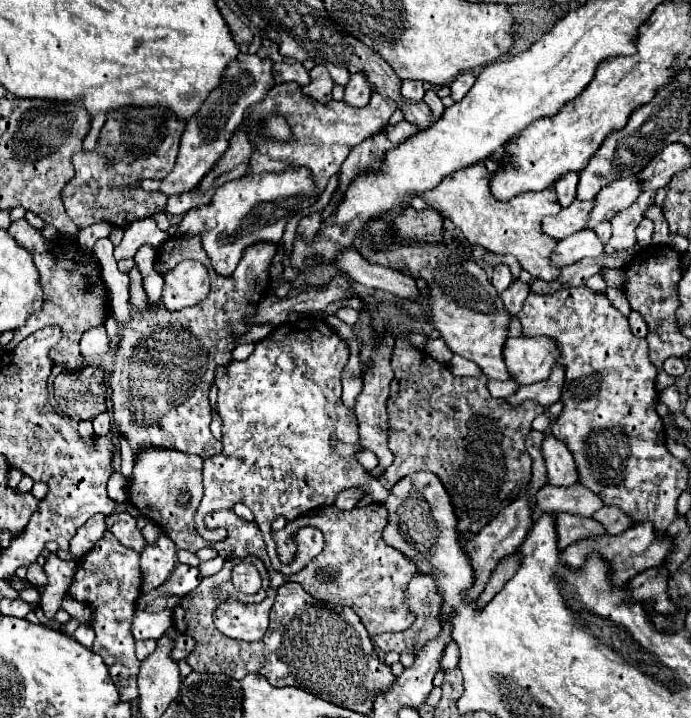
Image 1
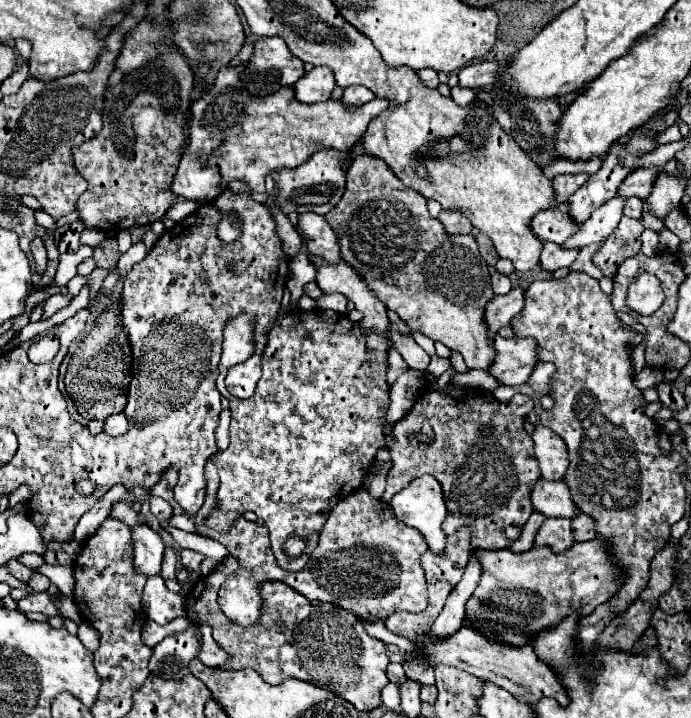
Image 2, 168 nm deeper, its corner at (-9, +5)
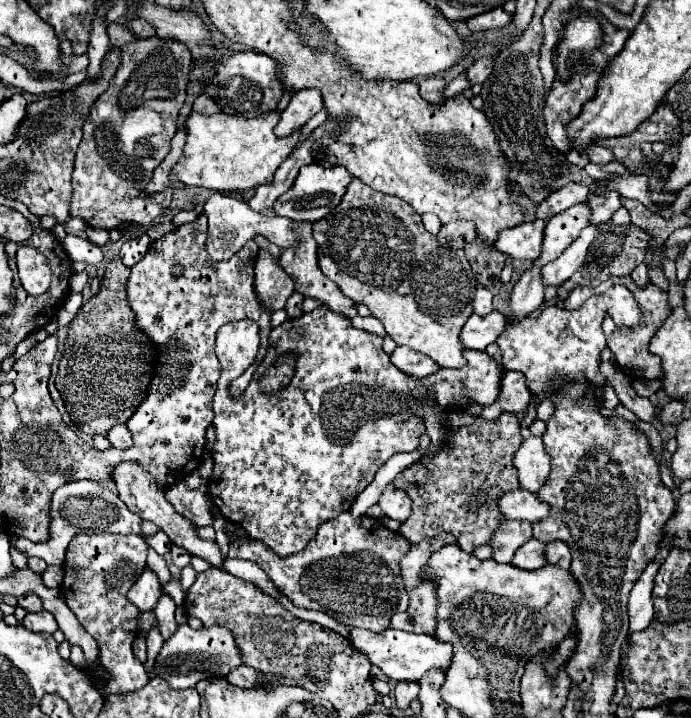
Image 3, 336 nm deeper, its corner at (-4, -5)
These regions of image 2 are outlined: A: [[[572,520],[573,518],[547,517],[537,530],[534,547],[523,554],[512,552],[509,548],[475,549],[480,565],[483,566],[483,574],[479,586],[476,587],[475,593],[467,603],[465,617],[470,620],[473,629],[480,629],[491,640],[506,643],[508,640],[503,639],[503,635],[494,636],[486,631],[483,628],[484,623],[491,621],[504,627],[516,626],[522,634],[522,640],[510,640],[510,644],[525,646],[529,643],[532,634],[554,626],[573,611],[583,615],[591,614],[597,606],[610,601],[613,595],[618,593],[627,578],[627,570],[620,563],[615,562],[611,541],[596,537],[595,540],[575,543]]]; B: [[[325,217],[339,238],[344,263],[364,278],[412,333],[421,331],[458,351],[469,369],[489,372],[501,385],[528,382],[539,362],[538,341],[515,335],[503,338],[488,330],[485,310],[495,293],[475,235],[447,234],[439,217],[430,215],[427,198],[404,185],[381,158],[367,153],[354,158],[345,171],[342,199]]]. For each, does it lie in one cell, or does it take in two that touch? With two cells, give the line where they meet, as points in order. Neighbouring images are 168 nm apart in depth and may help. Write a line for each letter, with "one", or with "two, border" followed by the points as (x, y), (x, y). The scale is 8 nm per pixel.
A: two, border (574, 542), (564, 551), (558, 552), (546, 545), (534, 547)
B: two, border (492, 334), (490, 336), (490, 343), (494, 347), (495, 357), (489, 371)

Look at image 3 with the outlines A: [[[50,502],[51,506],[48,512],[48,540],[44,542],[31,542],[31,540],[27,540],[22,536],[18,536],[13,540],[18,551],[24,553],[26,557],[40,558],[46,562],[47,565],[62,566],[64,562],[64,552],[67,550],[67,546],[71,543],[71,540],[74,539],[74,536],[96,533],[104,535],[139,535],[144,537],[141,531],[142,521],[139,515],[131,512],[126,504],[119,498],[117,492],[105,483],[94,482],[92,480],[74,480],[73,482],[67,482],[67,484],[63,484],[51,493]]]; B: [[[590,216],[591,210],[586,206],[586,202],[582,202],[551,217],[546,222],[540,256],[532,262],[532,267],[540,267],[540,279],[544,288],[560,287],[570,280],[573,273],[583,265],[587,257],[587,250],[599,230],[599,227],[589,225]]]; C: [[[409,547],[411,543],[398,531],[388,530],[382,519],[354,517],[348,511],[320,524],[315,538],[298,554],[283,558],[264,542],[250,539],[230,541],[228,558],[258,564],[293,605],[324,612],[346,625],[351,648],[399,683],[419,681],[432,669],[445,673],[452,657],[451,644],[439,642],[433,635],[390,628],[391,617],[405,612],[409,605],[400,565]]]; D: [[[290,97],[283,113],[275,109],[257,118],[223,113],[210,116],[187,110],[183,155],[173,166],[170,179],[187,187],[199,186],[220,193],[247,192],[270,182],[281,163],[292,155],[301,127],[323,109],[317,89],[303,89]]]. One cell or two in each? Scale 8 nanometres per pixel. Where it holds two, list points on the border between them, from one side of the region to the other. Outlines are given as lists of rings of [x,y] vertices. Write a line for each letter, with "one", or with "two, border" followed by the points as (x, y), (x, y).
A: one
B: two, border (590, 225), (587, 225), (556, 258), (540, 267)
C: two, border (347, 626), (364, 627), (375, 632), (384, 631), (389, 626)
D: two, border (280, 113), (272, 130), (275, 134), (278, 136), (288, 136), (294, 131), (299, 131)

